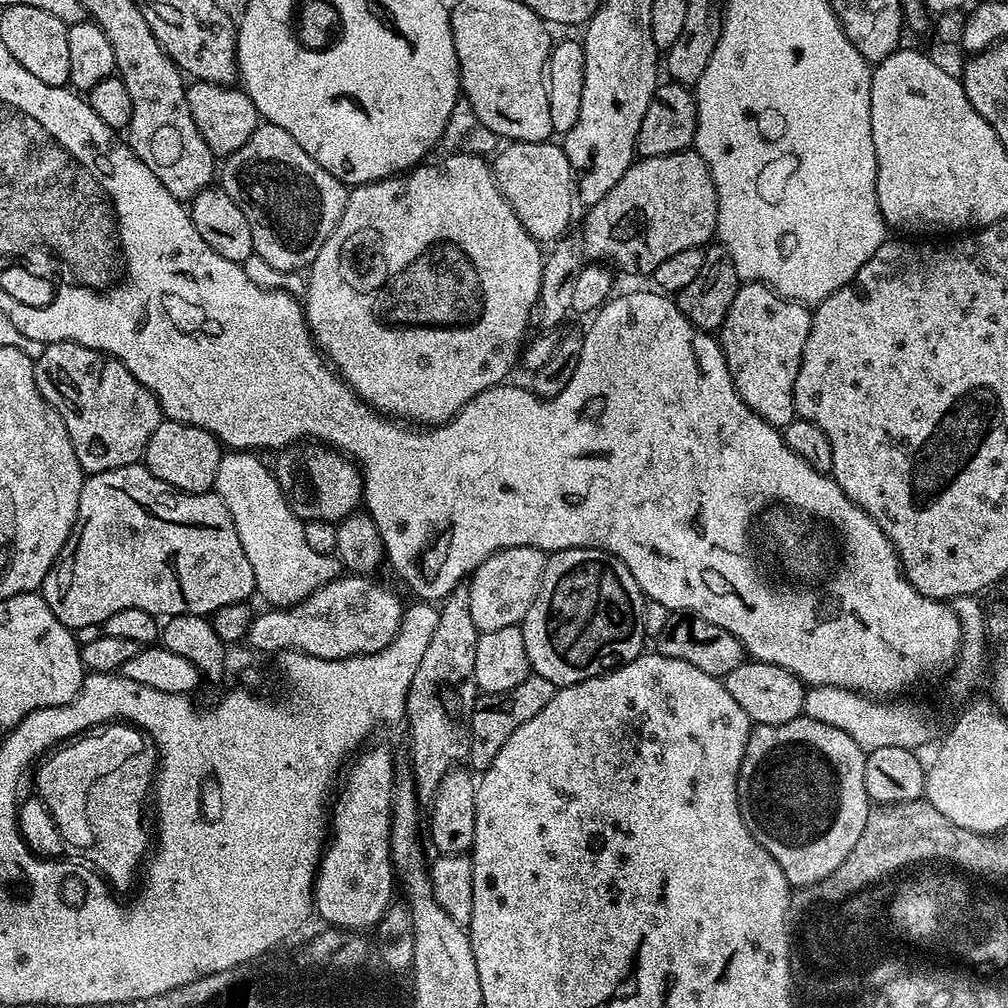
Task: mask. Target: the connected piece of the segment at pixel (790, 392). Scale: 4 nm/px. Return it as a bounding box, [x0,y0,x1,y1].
[718,282,812,430]

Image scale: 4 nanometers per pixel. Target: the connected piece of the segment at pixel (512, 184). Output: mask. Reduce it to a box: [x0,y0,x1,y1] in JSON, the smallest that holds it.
[491,143,578,242]

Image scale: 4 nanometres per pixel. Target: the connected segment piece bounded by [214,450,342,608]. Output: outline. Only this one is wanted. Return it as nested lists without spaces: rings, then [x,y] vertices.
[[[228,450],[218,462],[216,495],[222,498],[230,518],[234,518],[234,530],[238,530],[238,542],[250,558],[256,575],[256,592],[272,608],[288,608],[302,602],[322,584],[338,579],[342,565],[336,555],[317,554],[306,543],[305,521],[294,514],[288,500],[282,494],[276,473],[259,460],[252,450]]]

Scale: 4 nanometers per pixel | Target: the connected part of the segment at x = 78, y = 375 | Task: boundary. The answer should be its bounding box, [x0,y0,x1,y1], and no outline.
[34,340,162,473]

